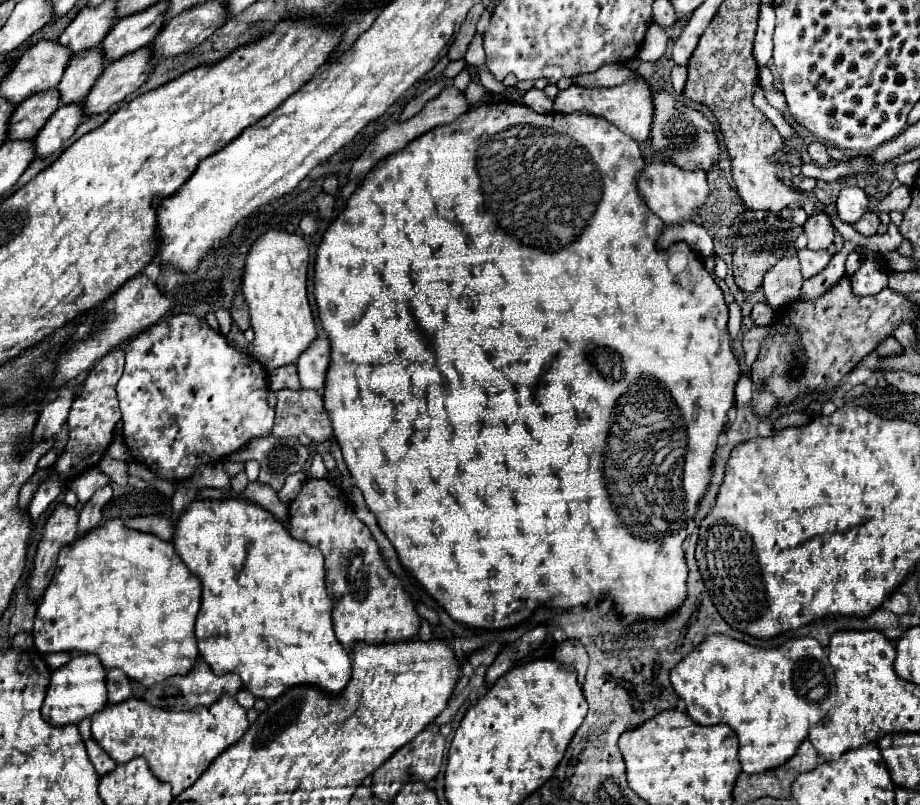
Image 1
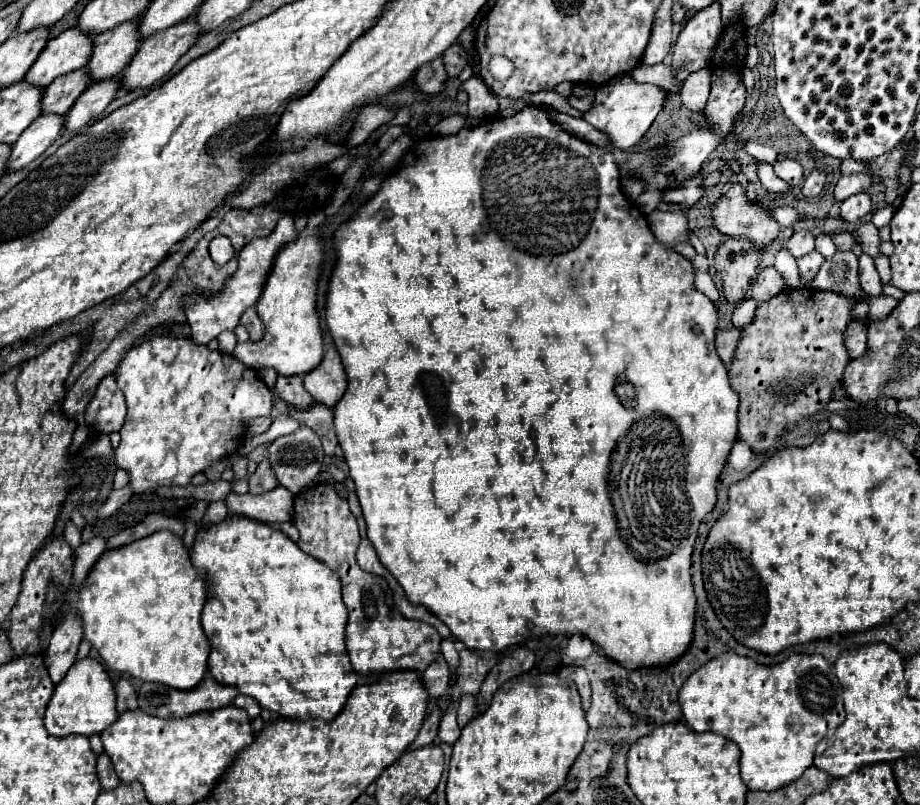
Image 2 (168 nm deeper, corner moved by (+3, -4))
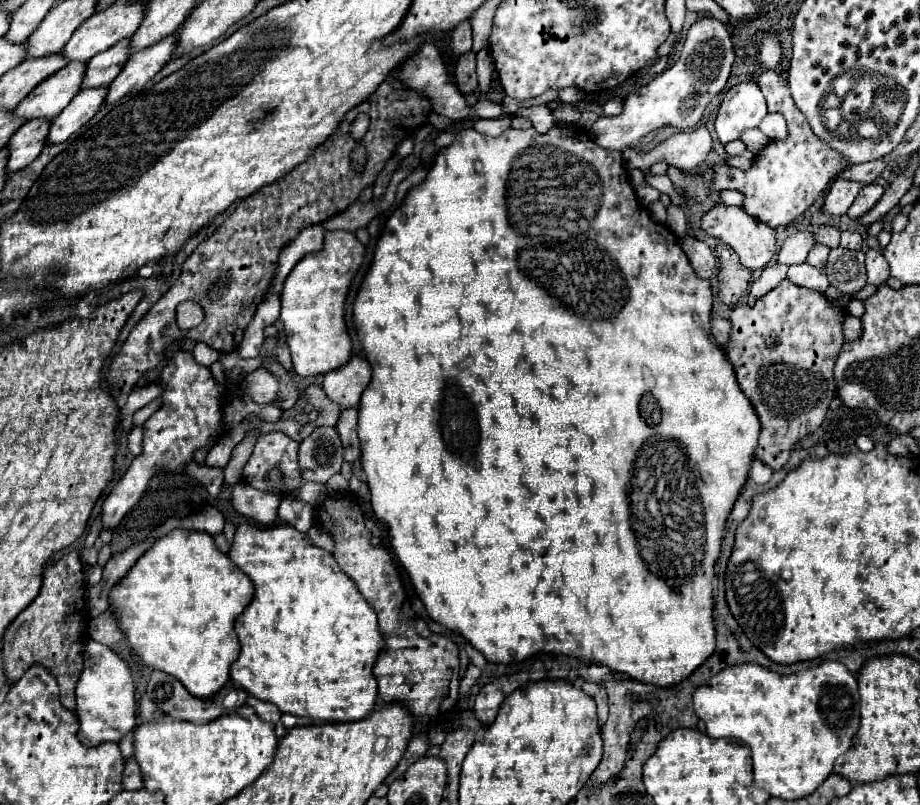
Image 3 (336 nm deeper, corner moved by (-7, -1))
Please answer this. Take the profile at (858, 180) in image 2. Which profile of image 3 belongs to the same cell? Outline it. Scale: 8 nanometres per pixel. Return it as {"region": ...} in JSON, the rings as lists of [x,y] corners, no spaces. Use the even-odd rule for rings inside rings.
{"region":[[[836,178],[824,198],[822,212],[828,216],[844,216],[862,186],[864,184],[860,184],[860,182],[848,182],[848,180]]]}

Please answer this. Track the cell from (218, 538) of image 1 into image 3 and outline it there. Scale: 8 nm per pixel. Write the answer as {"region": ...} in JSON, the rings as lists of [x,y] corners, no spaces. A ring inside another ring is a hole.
{"region":[[[252,524],[238,526],[228,556],[256,586],[254,600],[236,620],[242,650],[230,668],[232,682],[240,684],[250,696],[276,704],[282,714],[322,722],[354,722],[366,718],[378,698],[372,668],[386,650],[386,644],[378,628],[376,612],[360,594],[354,580],[338,568],[334,556],[314,546],[308,534],[288,524],[268,528]]]}

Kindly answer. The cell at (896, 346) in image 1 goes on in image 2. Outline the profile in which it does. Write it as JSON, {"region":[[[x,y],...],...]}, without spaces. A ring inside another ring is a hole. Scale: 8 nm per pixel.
{"region":[[[852,321],[846,331],[846,347],[852,357],[860,357],[868,349],[868,335],[864,321]]]}

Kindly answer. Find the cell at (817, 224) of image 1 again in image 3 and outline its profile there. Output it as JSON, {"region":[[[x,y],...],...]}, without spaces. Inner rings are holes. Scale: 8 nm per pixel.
{"region":[[[798,230],[782,240],[776,260],[784,266],[802,264],[812,246],[814,246],[814,234],[810,230]]]}

